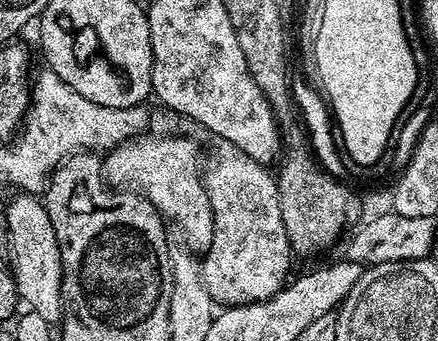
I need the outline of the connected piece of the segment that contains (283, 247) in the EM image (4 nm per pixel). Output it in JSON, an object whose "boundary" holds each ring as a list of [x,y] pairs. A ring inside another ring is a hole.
{"boundary":[[[219,140],[216,145],[211,152],[211,165],[208,168],[206,165],[202,173],[203,187],[207,189],[209,206],[213,210],[213,240],[209,250],[201,256],[203,285],[216,305],[256,304],[279,293],[288,279],[287,267],[293,261],[291,243],[287,241],[285,226],[281,222],[275,176],[229,142]]]}

